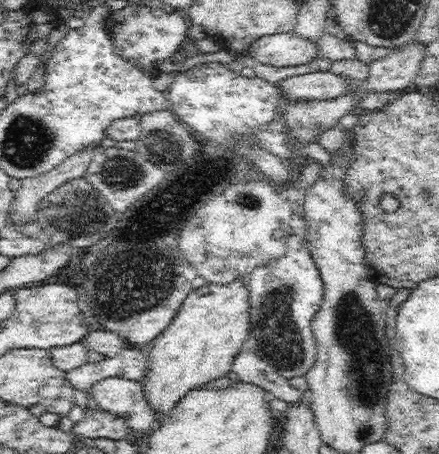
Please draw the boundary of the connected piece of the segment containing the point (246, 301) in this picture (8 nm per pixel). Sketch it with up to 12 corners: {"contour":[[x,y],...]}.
{"contour":[[246,279],[192,289],[148,355],[158,422],[226,376],[250,330]]}

